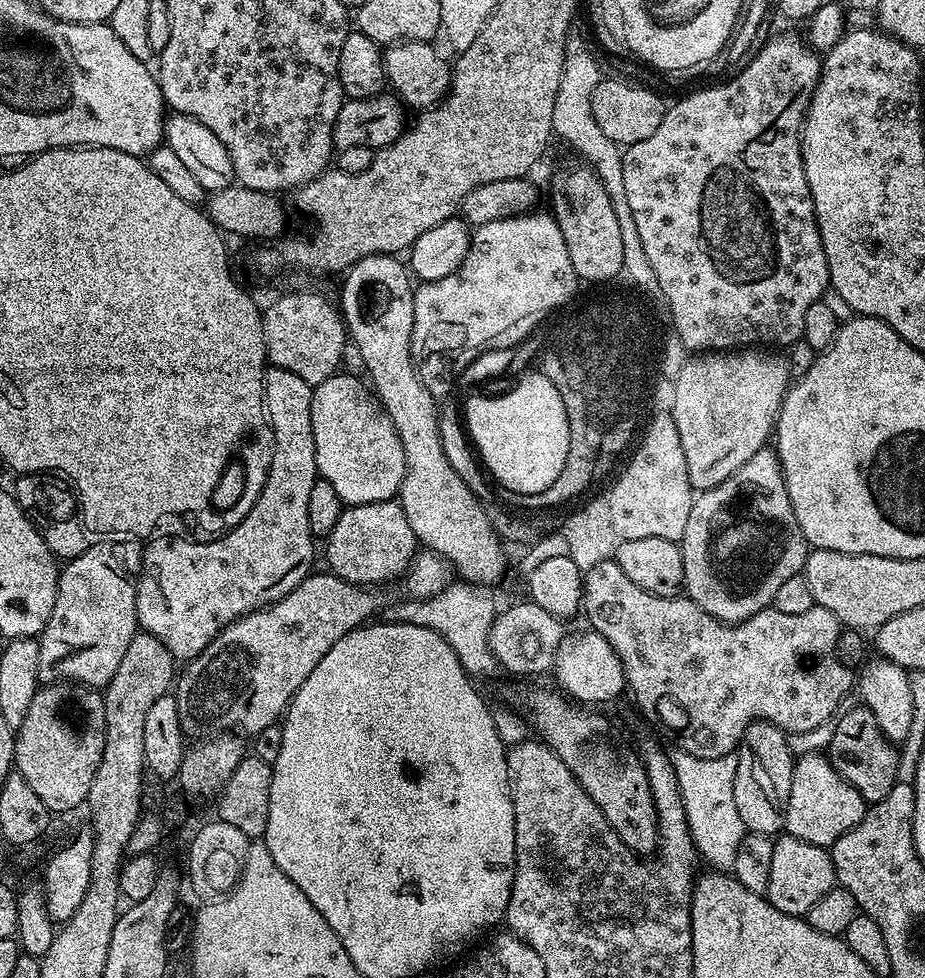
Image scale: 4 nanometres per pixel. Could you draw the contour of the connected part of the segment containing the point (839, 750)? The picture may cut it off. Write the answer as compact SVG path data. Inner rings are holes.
M857 706L843 712L836 716L834 738L826 740L826 755L837 774L850 782L850 786L854 786L869 805L874 805L886 798L898 783L898 748L880 733L874 714L870 714L868 708Z

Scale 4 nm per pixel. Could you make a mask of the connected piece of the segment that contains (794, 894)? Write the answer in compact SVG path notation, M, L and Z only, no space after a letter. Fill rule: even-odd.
M787 834L775 837L774 859L770 861L770 886L766 898L775 908L782 910L782 914L807 917L810 906L814 906L814 902L818 902L822 894L835 887L837 887L836 871L828 848L802 842Z

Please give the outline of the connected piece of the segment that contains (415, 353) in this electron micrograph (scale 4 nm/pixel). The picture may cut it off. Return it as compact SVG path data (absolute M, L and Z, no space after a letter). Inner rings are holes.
M540 211L479 225L472 232L472 244L462 266L454 270L454 274L446 274L446 278L421 283L415 289L412 360L420 380L432 396L449 395L453 391L452 383L458 380L465 365L474 362L478 353L493 345L507 328L514 327L527 316L551 313L576 295L578 277L574 266L570 266L570 254L566 254L566 238L562 238L556 219L547 211Z

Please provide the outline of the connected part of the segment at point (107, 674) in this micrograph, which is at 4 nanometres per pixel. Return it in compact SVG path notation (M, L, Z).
M88 547L81 556L63 565L56 581L54 610L50 614L50 622L46 622L43 632L38 637L38 678L41 685L79 682L97 690L107 688L110 678L114 678L118 670L118 662L122 662L137 631L136 584L124 577L124 568L110 549Z

